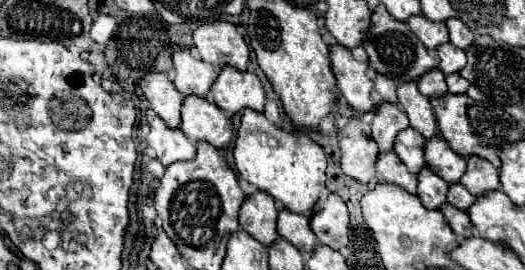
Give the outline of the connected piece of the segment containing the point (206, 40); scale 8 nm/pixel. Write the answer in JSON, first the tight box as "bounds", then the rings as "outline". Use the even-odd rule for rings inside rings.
{"bounds":[193,20,249,70],"outline":[[[225,20],[201,24],[193,32],[193,40],[201,58],[205,58],[205,62],[213,64],[215,68],[221,68],[225,64],[237,66],[239,70],[247,68],[249,48],[245,44],[245,38],[237,32],[235,24]]]}

